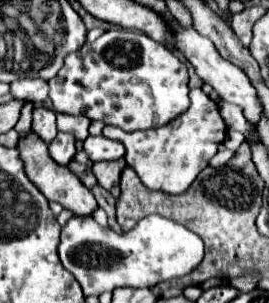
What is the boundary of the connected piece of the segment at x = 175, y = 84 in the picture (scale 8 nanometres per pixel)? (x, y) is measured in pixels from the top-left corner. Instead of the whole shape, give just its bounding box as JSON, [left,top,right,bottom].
[49,28,189,130]

